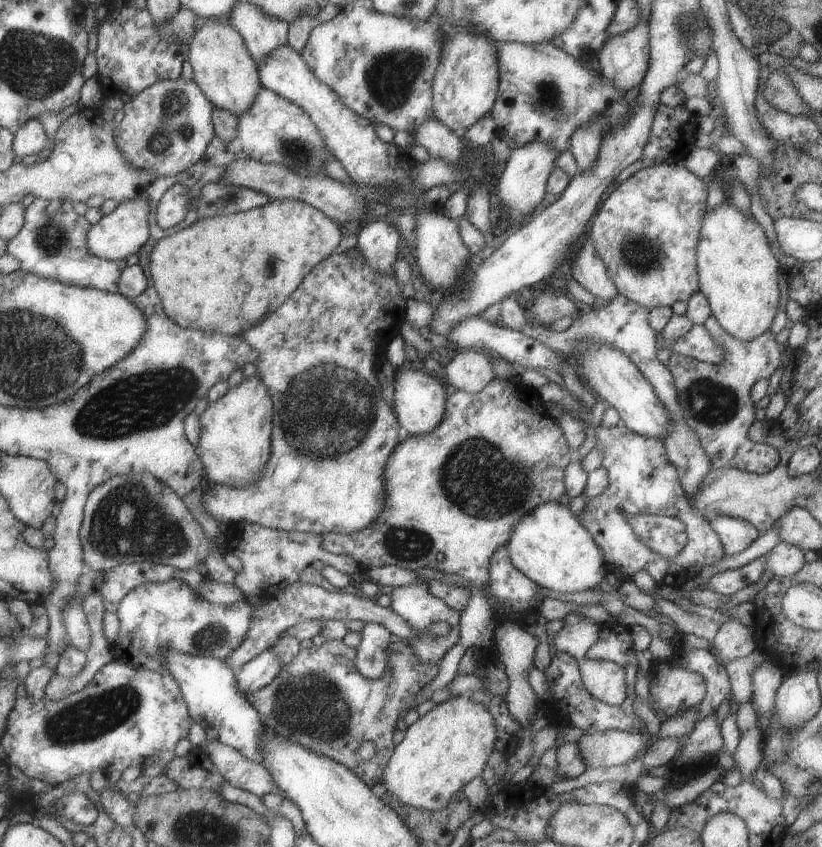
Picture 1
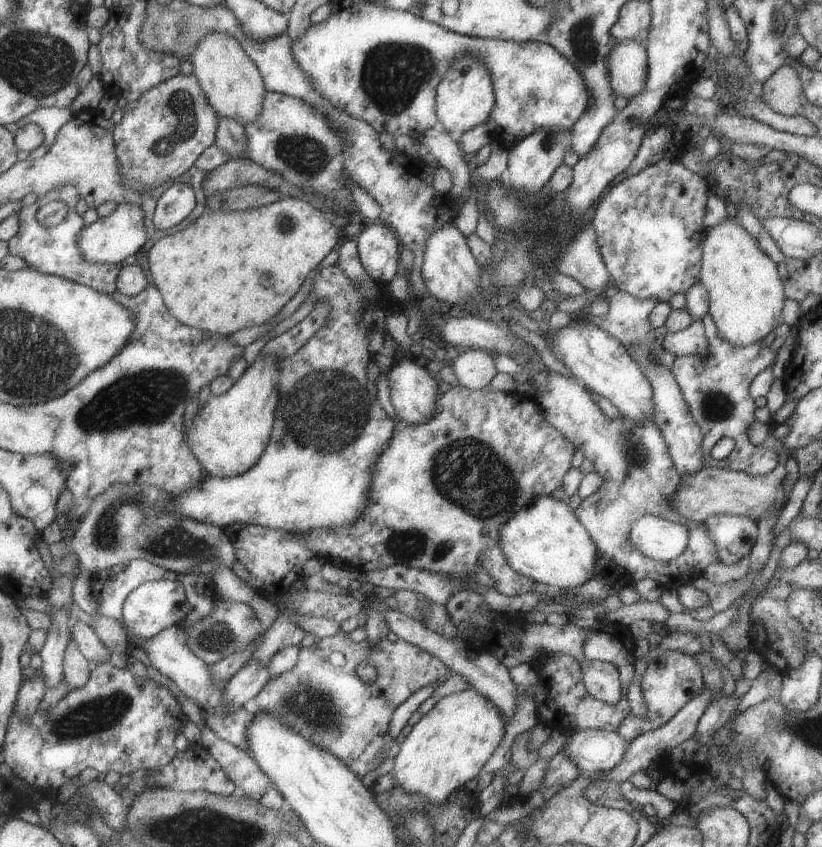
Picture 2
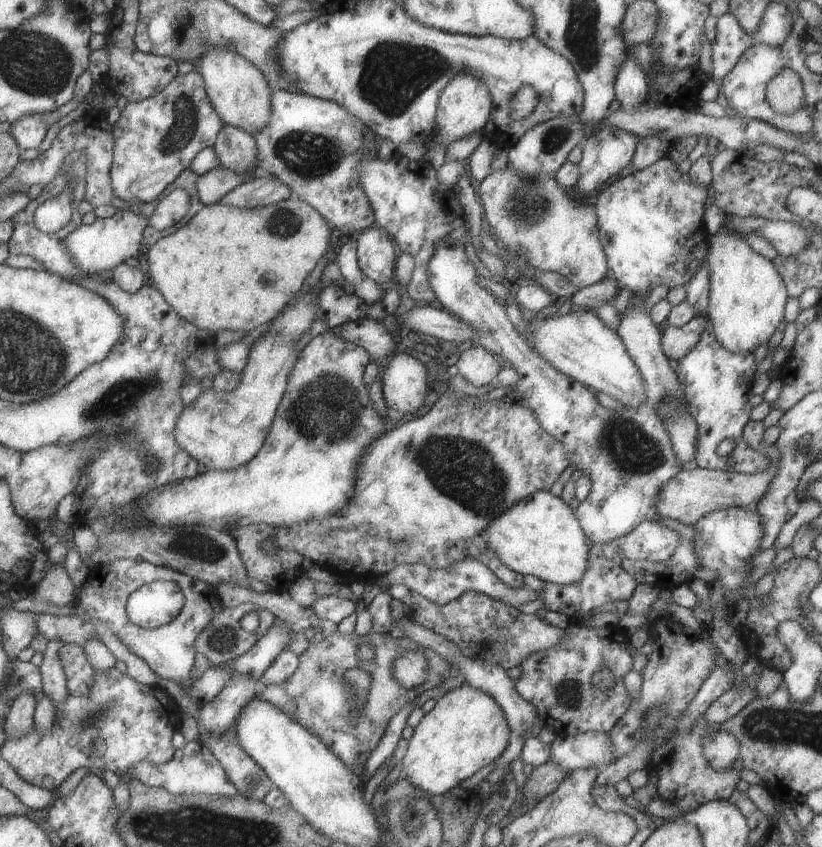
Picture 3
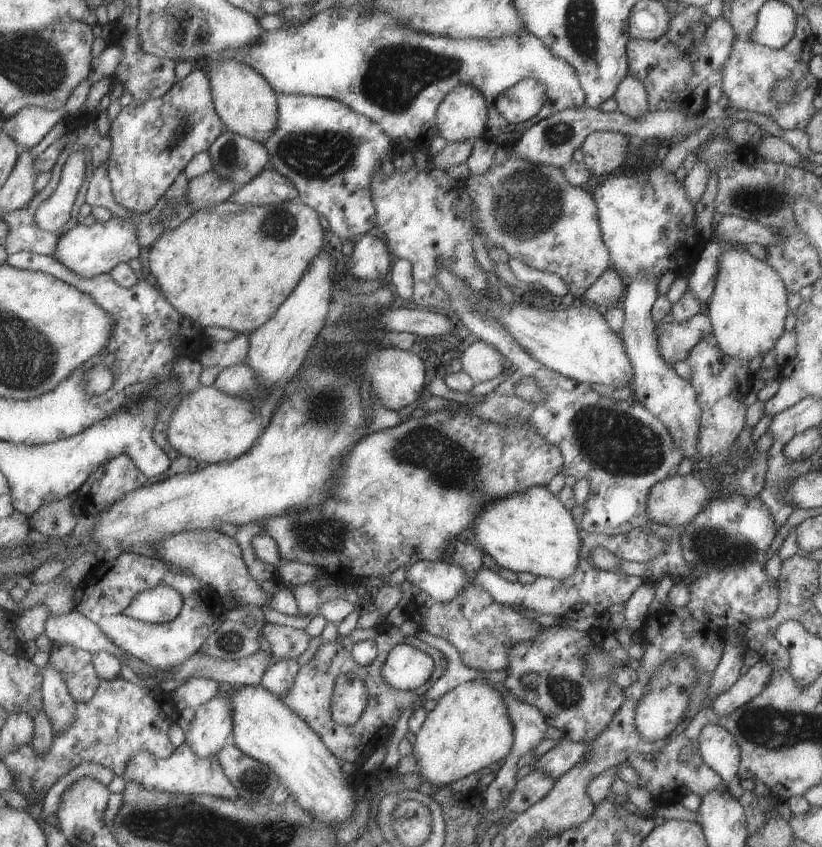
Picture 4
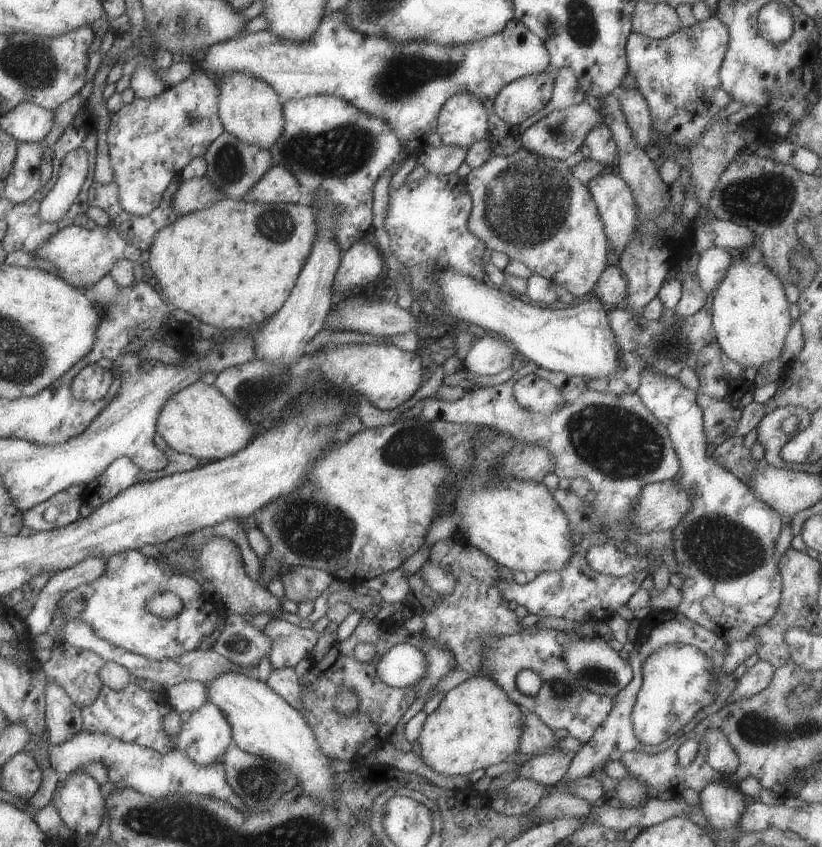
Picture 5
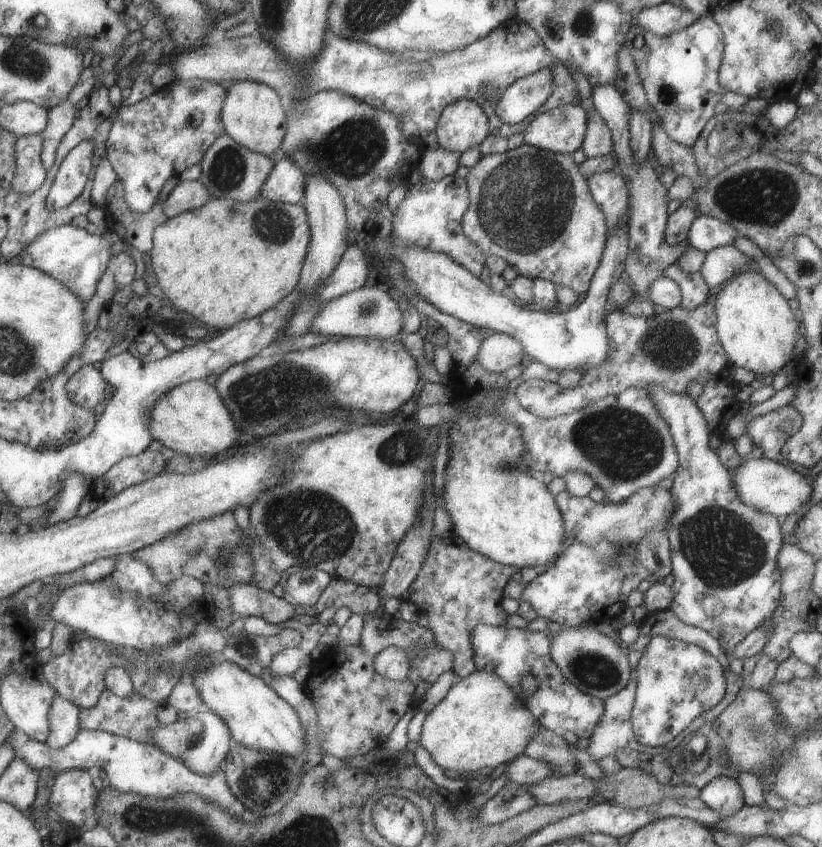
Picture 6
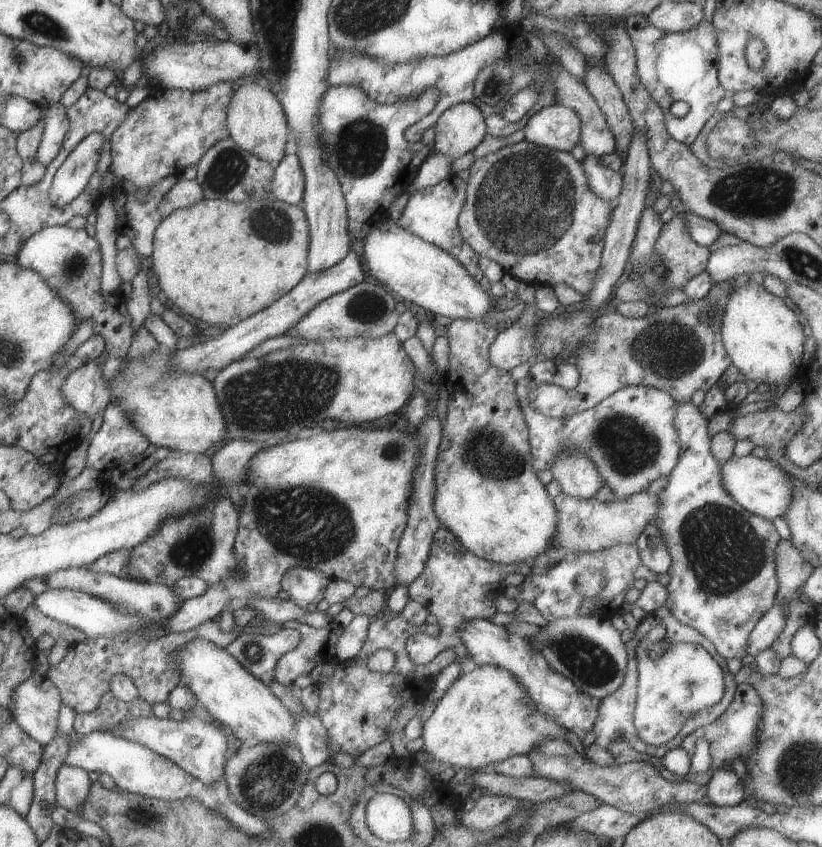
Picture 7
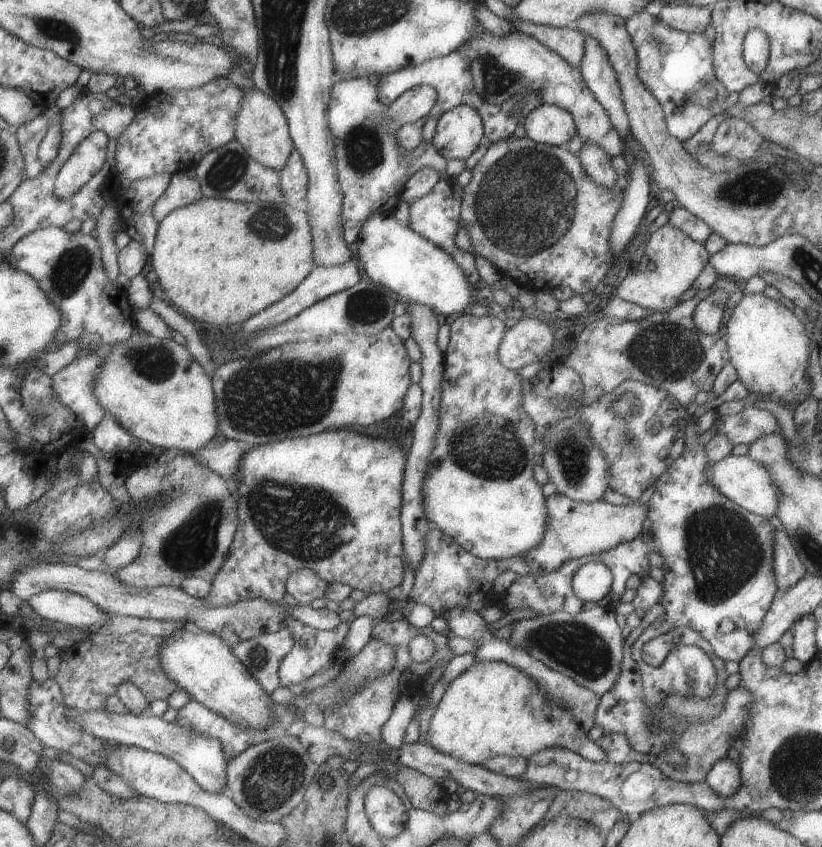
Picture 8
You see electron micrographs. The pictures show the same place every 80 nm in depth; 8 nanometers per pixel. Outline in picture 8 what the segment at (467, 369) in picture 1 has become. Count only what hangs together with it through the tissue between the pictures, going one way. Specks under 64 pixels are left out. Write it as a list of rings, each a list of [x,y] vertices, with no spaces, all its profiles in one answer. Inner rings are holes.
[[[522,312],[511,318],[497,346],[497,358],[501,366],[516,372],[530,363],[546,360],[554,346],[549,326]]]

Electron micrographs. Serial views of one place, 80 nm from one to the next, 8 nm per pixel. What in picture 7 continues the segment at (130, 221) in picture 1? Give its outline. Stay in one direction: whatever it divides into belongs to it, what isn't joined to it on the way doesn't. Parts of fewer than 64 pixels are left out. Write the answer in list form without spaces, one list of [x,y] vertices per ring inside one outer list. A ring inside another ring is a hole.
[[[59,225],[59,226],[50,226],[50,227],[45,227],[45,228],[42,228],[41,230],[38,230],[37,232],[35,232],[35,234],[32,234],[31,236],[29,236],[29,238],[27,238],[27,240],[24,240],[21,244],[20,244],[20,247],[19,247],[19,250],[17,251],[17,254],[14,254],[14,262],[16,262],[21,268],[24,268],[24,269],[29,269],[29,270],[32,270],[32,271],[35,271],[37,272],[37,274],[40,274],[42,277],[43,277],[43,280],[45,280],[45,282],[54,290],[54,293],[56,295],[58,295],[58,297],[60,299],[62,299],[62,301],[64,303],[66,303],[66,305],[68,307],[70,307],[70,309],[72,310],[72,314],[74,315],[74,322],[77,324],[77,326],[75,326],[75,330],[76,328],[78,327],[78,324],[81,322],[81,321],[84,321],[84,320],[87,320],[89,319],[91,322],[92,322],[92,332],[93,334],[97,335],[97,336],[100,336],[103,340],[104,340],[104,350],[106,351],[109,351],[112,355],[119,355],[119,356],[123,356],[125,357],[126,354],[127,354],[127,350],[128,348],[130,347],[130,344],[131,344],[131,339],[132,339],[132,328],[131,328],[131,321],[132,321],[132,318],[130,317],[130,315],[127,313],[127,311],[125,310],[125,303],[123,301],[123,299],[121,297],[119,297],[116,293],[115,294],[102,294],[102,292],[100,291],[100,276],[101,276],[101,273],[102,273],[102,262],[101,262],[101,253],[100,253],[100,246],[99,246],[99,243],[93,238],[93,237],[89,237],[87,235],[87,233],[85,233],[85,228],[84,229],[77,229],[77,230],[74,230],[74,229],[70,229],[69,227],[67,227],[66,225]]]

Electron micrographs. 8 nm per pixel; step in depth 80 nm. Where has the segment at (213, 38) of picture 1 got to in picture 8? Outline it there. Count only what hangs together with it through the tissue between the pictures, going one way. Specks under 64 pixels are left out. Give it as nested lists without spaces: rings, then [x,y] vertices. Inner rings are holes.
[[[254,87],[243,91],[241,104],[239,104],[237,114],[235,114],[234,140],[239,142],[247,155],[259,162],[261,166],[277,172],[287,162],[291,150],[294,150],[288,134],[287,120],[277,102]]]

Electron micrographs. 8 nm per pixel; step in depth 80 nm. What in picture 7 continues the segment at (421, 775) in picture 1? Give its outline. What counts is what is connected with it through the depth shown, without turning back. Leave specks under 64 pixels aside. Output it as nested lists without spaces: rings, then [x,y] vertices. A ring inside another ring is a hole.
[[[476,665],[473,670],[461,673],[452,682],[436,702],[430,716],[422,723],[421,749],[446,767],[452,767],[456,771],[474,771],[481,767],[488,769],[489,765],[513,755],[527,755],[531,749],[547,740],[561,739],[565,742],[567,732],[552,718],[537,710],[522,682],[507,669],[495,665]]]

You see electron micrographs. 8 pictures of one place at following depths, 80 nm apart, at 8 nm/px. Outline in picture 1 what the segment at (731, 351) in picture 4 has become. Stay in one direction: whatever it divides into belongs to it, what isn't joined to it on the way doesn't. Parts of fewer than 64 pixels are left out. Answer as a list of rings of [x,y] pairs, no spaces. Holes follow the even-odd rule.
[[[727,198],[710,212],[705,212],[699,222],[699,240],[695,246],[695,262],[698,276],[698,291],[707,300],[710,316],[733,338],[746,342],[770,328],[779,306],[777,277],[780,266],[778,258],[767,242],[763,229],[751,214],[743,214]]]

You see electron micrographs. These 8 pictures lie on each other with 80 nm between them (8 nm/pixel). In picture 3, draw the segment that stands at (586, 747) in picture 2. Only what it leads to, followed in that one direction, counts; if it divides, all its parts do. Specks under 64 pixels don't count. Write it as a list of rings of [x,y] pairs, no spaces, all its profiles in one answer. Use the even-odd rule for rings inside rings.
[[[584,732],[572,736],[558,736],[550,743],[547,761],[552,762],[559,770],[568,773],[573,769],[605,768],[614,760],[612,744],[606,733]]]

